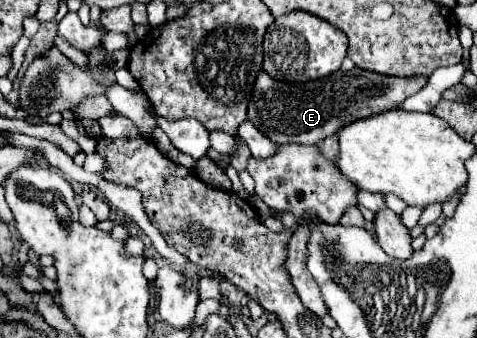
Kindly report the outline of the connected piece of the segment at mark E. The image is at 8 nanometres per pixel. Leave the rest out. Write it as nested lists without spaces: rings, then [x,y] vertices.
[[[353,68],[349,72],[339,70],[325,78],[309,80],[303,84],[289,84],[275,80],[265,70],[261,70],[253,86],[247,118],[255,124],[255,128],[259,128],[259,132],[277,144],[319,144],[349,122],[399,108],[405,98],[427,86],[427,80],[427,76],[399,78]]]

